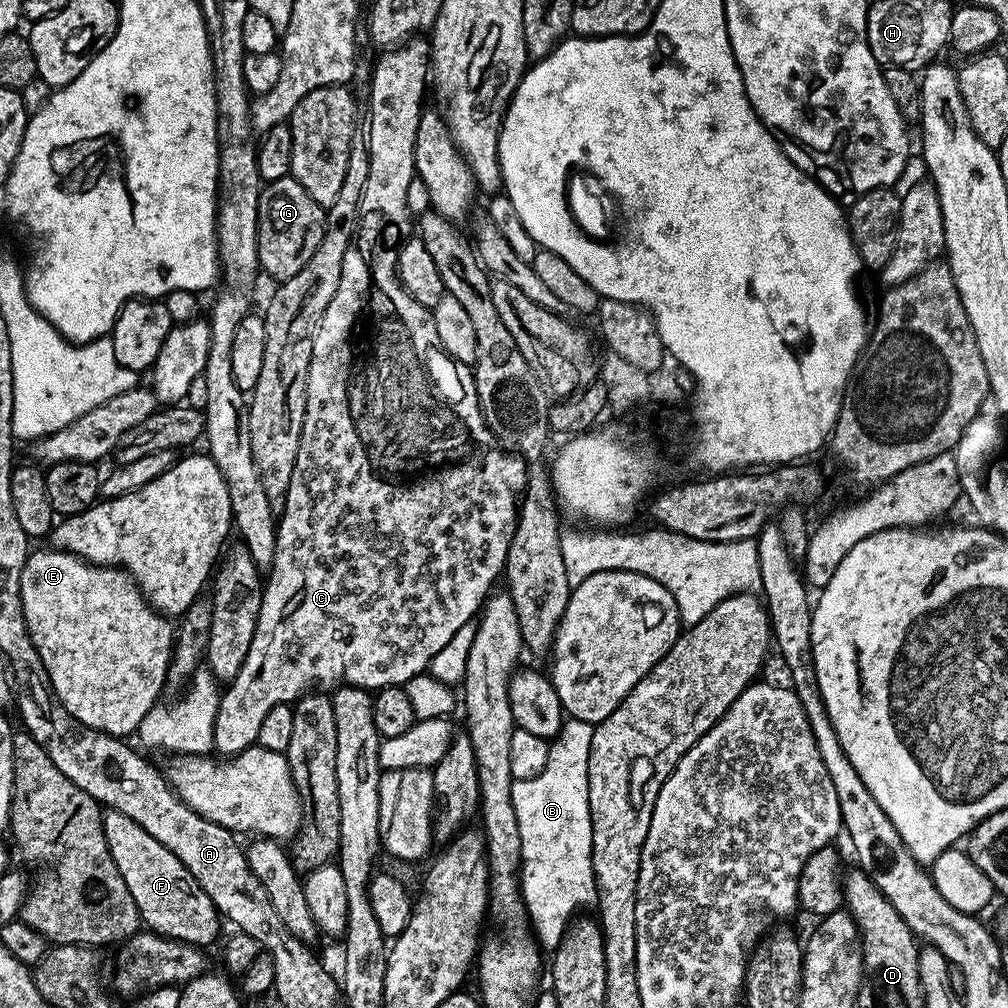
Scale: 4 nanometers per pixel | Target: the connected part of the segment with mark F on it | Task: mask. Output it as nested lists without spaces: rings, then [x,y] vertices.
[[[105,811],[104,833],[106,846],[110,846],[110,858],[114,858],[114,866],[118,866],[118,874],[122,874],[126,882],[126,890],[134,898],[134,906],[138,906],[141,921],[159,936],[165,936],[178,942],[186,942],[197,946],[208,946],[208,943],[220,932],[222,917],[217,912],[214,902],[198,886],[198,882],[182,866],[182,862],[158,838],[150,838],[134,818],[126,818],[126,814]]]

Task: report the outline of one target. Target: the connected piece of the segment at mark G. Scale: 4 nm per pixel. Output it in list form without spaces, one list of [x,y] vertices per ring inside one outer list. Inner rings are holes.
[[[286,175],[277,180],[267,181],[260,189],[258,198],[258,258],[263,275],[273,276],[276,282],[294,278],[314,250],[318,250],[318,242],[322,242],[326,210],[292,175]]]

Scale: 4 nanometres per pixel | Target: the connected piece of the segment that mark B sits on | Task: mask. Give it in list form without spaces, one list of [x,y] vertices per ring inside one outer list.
[[[561,734],[548,745],[546,770],[538,778],[512,781],[512,801],[522,838],[520,855],[520,897],[524,899],[526,915],[539,943],[554,950],[568,931],[570,921],[579,908],[592,908],[596,903],[596,883],[592,869],[592,823],[590,822],[590,794],[588,793],[588,763],[591,735]]]

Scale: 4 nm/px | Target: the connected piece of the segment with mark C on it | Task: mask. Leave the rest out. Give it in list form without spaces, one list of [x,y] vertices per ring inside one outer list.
[[[427,39],[406,40],[403,44],[385,51],[381,55],[384,57],[377,62],[376,69],[372,72],[366,129],[370,175],[366,178],[366,190],[362,190],[360,199],[360,223],[356,226],[352,246],[346,250],[346,258],[342,262],[342,278],[338,278],[338,290],[334,290],[334,298],[330,298],[330,306],[326,306],[310,340],[312,357],[308,360],[308,376],[306,375],[304,389],[306,414],[302,438],[298,442],[298,458],[294,458],[294,474],[290,474],[290,486],[284,496],[284,507],[278,516],[274,562],[260,593],[260,613],[250,650],[240,663],[239,674],[223,689],[214,722],[214,748],[224,758],[237,756],[242,750],[253,747],[258,738],[258,726],[262,726],[262,718],[266,718],[266,714],[274,710],[274,706],[292,704],[309,685],[336,686],[343,681],[353,688],[379,690],[404,686],[408,680],[423,673],[428,668],[427,664],[439,657],[440,651],[447,646],[450,638],[481,611],[482,605],[493,591],[492,583],[501,579],[508,557],[518,519],[516,495],[523,490],[528,472],[518,457],[507,456],[503,447],[496,448],[498,440],[484,420],[473,373],[444,353],[444,349],[438,344],[438,330],[434,330],[431,311],[422,307],[404,290],[400,284],[400,275],[396,272],[400,245],[411,233],[408,231],[411,228],[413,231],[414,228],[414,216],[407,208],[406,194],[409,193],[411,180],[417,177],[416,139],[420,115],[426,111],[424,91],[428,84],[430,88],[431,54],[432,45]]]

